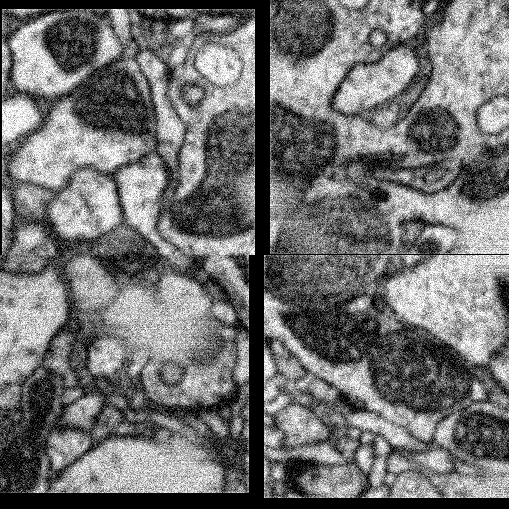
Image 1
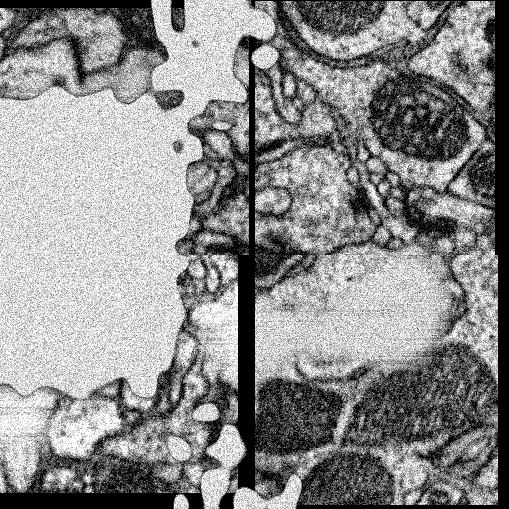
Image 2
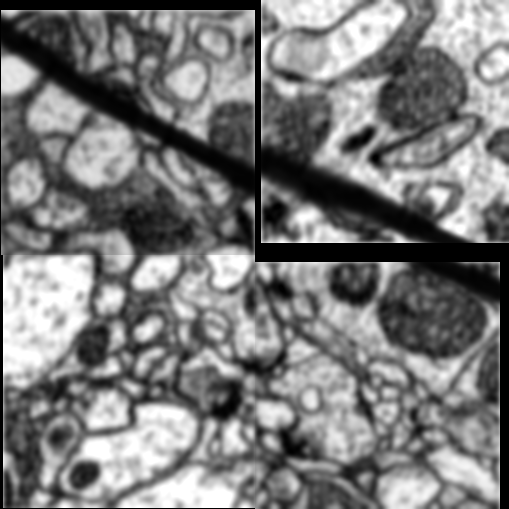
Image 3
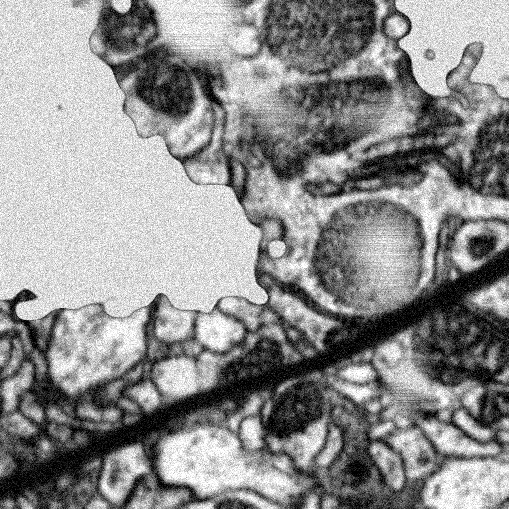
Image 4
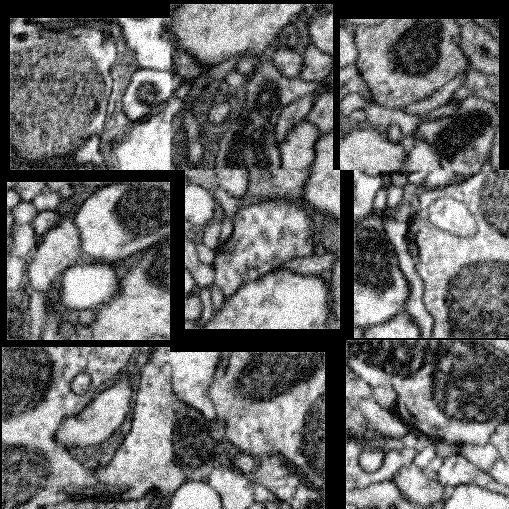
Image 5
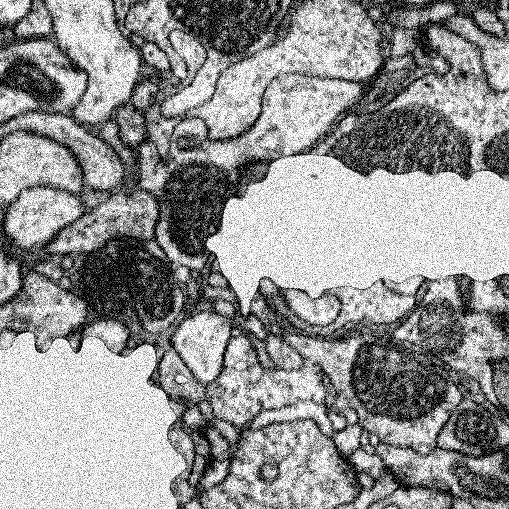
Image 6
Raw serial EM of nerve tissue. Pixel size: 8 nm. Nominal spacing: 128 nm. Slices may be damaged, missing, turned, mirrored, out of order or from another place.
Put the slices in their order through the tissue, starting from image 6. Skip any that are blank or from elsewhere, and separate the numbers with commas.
6, 2, 3, 1, 5, 4

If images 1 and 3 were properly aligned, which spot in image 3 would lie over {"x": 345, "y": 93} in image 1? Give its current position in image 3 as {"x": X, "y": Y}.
{"x": 342, "y": 46}

